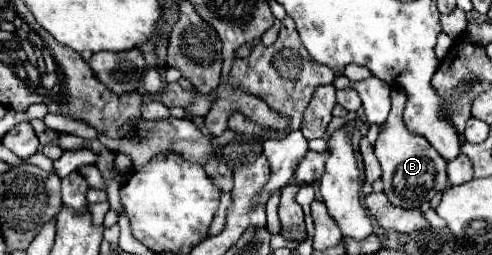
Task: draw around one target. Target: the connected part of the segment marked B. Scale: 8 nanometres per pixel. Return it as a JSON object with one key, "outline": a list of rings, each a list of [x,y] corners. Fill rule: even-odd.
{"outline":[[[394,87],[392,89],[392,111],[386,119],[386,125],[380,127],[380,135],[374,145],[374,153],[382,167],[382,181],[384,181],[384,193],[390,199],[392,205],[402,209],[420,207],[424,199],[432,195],[432,191],[438,189],[436,179],[446,179],[446,161],[434,151],[430,141],[426,141],[420,135],[414,135],[406,129],[402,121],[402,111],[406,105],[406,91]]]}

